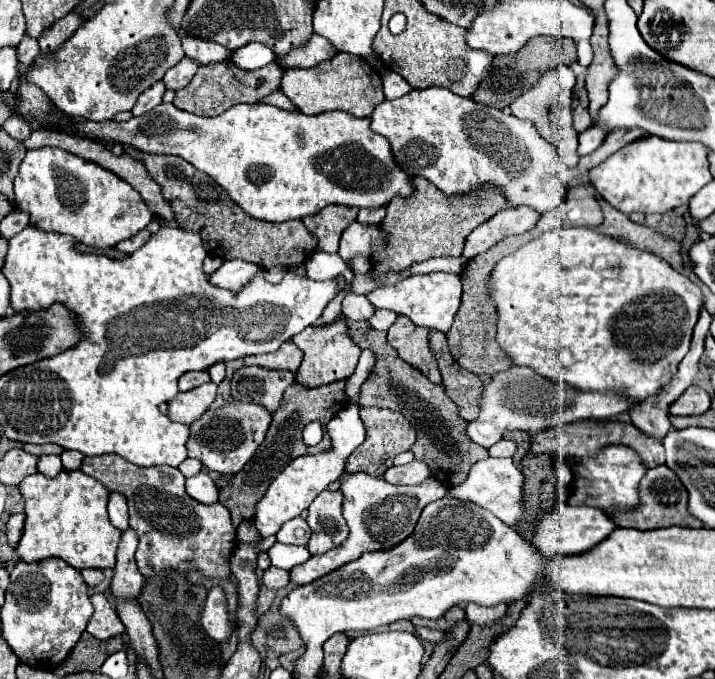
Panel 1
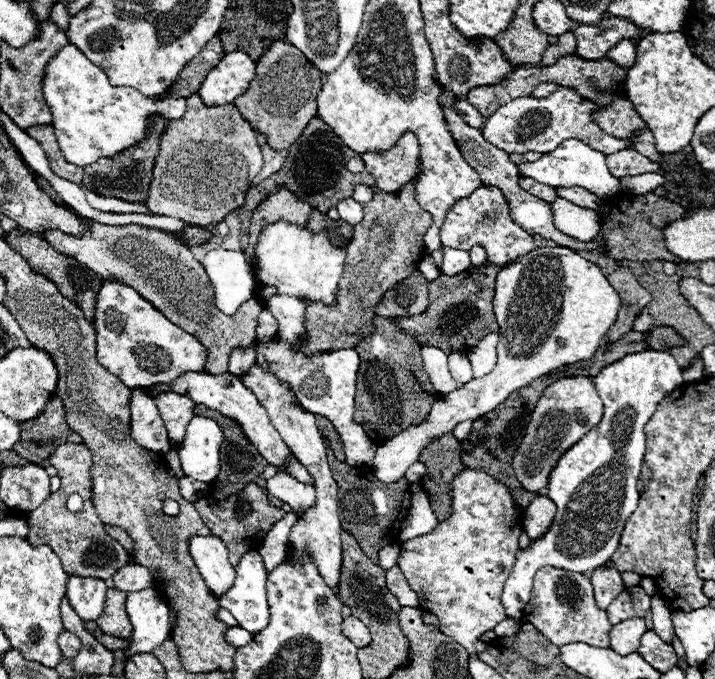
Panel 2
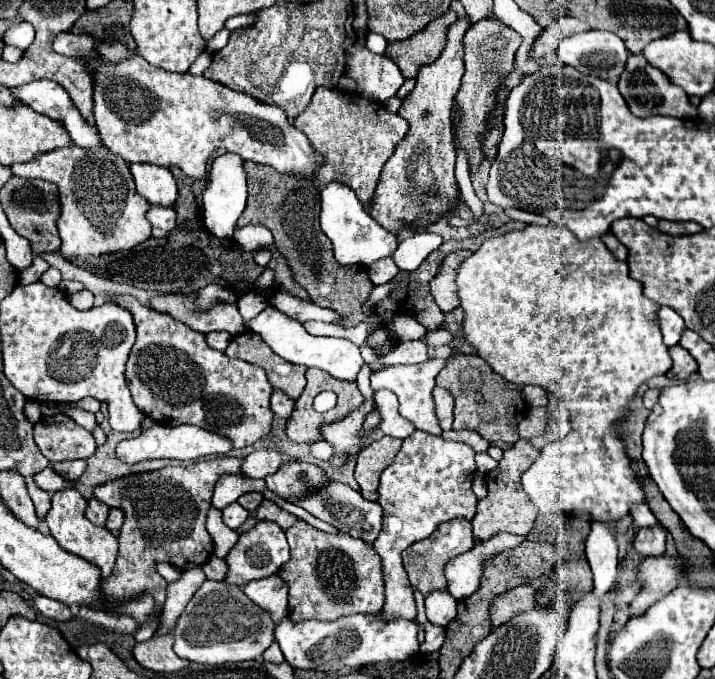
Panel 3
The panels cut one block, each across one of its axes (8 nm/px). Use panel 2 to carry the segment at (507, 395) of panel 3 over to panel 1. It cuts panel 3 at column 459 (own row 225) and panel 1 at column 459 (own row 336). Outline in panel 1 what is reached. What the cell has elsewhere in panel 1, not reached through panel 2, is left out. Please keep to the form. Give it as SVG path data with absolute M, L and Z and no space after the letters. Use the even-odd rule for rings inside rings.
M528 230L524 234L500 240L488 252L478 254L472 260L468 260L464 272L460 274L460 278L462 278L462 290L464 290L462 292L462 304L460 304L460 310L456 312L454 324L452 324L452 328L450 328L450 332L448 332L446 338L448 338L448 346L450 346L452 356L456 358L456 362L462 368L472 370L474 374L478 374L482 380L488 380L488 378L492 378L492 374L508 370L512 366L512 360L508 358L508 354L496 342L498 314L496 314L496 306L494 306L494 300L490 296L490 286L488 286L488 282L492 278L492 270L494 270L496 262L500 262L504 256L512 254L514 250L518 250L524 244L528 244L530 240L534 240L540 234L542 232Z

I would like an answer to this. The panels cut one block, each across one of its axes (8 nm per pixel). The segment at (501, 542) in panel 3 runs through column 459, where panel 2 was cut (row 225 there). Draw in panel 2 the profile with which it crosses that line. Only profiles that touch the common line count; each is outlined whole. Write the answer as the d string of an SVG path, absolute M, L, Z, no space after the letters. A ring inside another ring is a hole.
M556 198L556 202L552 202L552 214L558 230L582 242L588 242L588 238L594 238L600 232L598 216L592 210L568 202L566 198Z

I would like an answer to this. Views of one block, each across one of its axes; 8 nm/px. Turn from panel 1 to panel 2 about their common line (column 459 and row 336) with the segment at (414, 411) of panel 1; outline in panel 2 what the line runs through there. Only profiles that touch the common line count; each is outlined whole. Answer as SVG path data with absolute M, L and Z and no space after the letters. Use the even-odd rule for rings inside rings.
M488 262L480 270L470 268L458 276L440 274L434 282L430 282L430 304L426 312L412 318L394 318L394 322L408 336L414 336L420 346L436 346L448 356L454 352L470 352L470 348L476 346L486 334L498 332L498 324L492 312L494 278L498 268L500 266Z

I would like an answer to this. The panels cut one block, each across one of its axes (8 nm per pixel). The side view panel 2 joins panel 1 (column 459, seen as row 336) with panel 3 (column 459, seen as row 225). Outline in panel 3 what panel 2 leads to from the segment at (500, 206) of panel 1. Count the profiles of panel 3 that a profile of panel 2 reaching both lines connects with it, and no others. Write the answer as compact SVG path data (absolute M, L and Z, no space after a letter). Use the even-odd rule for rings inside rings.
M484 18L484 20L476 22L474 26L470 26L470 30L464 36L466 72L462 76L462 86L458 90L456 102L462 106L462 112L464 112L460 128L458 128L458 138L460 138L460 144L464 146L464 150L468 152L470 170L474 170L480 164L480 160L484 158L484 154L480 150L480 134L486 132L486 118L488 118L488 110L492 110L492 98L494 98L496 88L500 86L502 78L508 72L512 72L514 52L518 50L520 44L522 44L520 34L516 34L516 30L512 30L498 18Z

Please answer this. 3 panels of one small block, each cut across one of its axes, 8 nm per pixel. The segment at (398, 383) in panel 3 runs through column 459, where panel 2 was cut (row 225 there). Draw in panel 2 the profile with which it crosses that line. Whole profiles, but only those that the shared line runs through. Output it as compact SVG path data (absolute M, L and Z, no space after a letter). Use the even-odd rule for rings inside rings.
M352 198L342 200L342 202L336 206L336 210L338 210L340 218L342 218L346 224L356 226L358 222L362 222L362 206L360 206L356 200L352 200Z

